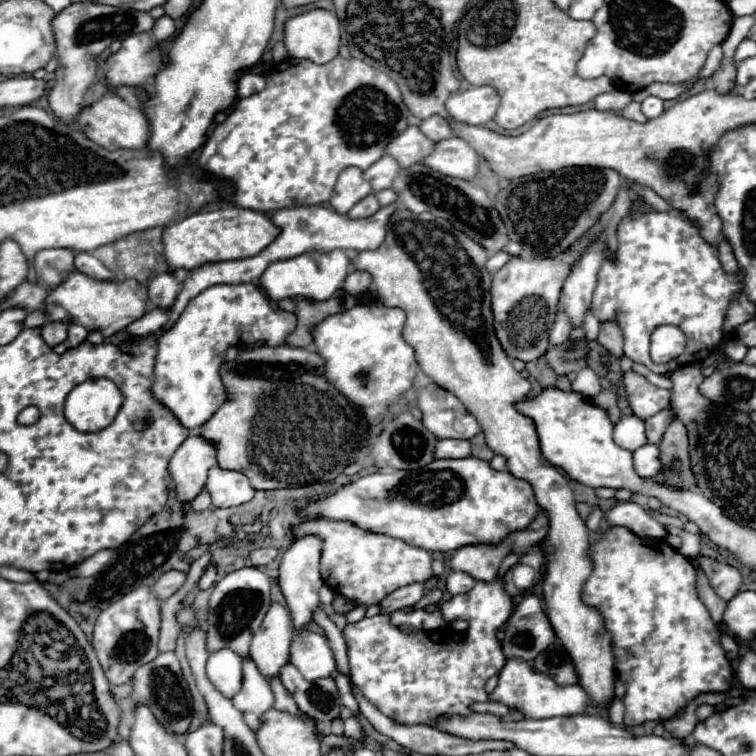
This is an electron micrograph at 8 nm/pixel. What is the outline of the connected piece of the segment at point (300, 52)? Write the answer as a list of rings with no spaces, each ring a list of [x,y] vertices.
[[[308,10],[284,24],[284,44],[292,58],[326,64],[340,52],[340,22],[330,10]]]

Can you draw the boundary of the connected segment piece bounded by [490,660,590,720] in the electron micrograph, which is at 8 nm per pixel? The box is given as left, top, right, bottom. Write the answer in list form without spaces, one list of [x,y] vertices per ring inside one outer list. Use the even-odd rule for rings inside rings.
[[[508,660],[508,664],[504,666],[504,670],[498,678],[498,688],[490,694],[490,700],[502,702],[510,708],[520,708],[526,718],[536,718],[536,720],[582,714],[590,702],[588,694],[584,692],[584,688],[580,684],[558,686],[550,676],[536,672],[532,668],[532,664],[524,662],[524,660]]]

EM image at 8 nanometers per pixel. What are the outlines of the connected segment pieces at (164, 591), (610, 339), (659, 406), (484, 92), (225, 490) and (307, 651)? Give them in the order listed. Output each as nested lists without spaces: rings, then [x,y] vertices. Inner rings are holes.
[[[170,570],[170,572],[162,574],[158,578],[158,582],[152,586],[154,596],[160,598],[160,600],[170,598],[184,584],[184,580],[186,580],[186,574],[184,572],[178,572],[178,570]]]
[[[602,322],[598,342],[608,350],[608,354],[614,360],[620,360],[624,356],[622,354],[622,332],[614,322]]]
[[[632,370],[624,374],[624,386],[626,386],[632,412],[642,420],[658,414],[670,404],[670,390],[660,390],[652,386],[644,376]]]
[[[474,86],[464,92],[456,92],[446,100],[446,110],[458,122],[480,124],[490,122],[498,110],[500,96],[492,86]]]
[[[214,466],[208,472],[206,490],[210,492],[212,504],[218,508],[232,508],[232,506],[246,504],[254,498],[256,492],[242,472],[222,470],[218,466]]]
[[[312,630],[294,634],[290,644],[290,664],[294,664],[306,680],[326,678],[336,668],[328,638]]]

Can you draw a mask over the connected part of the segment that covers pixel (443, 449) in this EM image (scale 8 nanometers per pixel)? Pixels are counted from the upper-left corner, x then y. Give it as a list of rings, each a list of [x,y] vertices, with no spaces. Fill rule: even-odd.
[[[438,440],[434,446],[436,458],[466,458],[470,456],[468,440]]]

